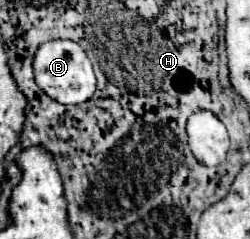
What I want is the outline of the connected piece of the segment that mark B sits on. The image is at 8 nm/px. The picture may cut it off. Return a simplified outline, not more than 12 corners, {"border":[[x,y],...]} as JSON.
{"border":[[72,40],[34,56],[36,84],[60,104],[92,98],[96,78]]}

